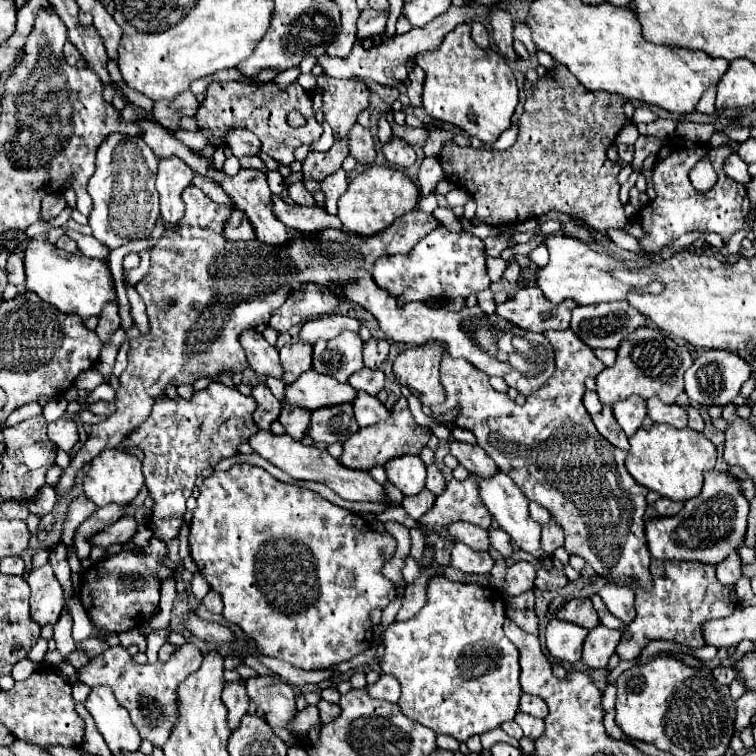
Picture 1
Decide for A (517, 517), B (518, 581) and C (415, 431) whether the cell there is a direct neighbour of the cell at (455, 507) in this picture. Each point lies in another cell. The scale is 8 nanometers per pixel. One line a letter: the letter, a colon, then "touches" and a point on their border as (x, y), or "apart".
A: touches (481, 500)
B: apart
C: apart

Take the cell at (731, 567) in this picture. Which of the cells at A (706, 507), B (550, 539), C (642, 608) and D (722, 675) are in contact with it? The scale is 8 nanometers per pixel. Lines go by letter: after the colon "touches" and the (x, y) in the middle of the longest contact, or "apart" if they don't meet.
A: touches (727, 556)
B: apart
C: touches (720, 581)
D: apart

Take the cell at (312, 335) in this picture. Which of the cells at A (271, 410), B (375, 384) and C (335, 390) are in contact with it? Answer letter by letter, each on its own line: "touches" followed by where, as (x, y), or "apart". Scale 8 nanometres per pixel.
A: apart
B: apart
C: apart

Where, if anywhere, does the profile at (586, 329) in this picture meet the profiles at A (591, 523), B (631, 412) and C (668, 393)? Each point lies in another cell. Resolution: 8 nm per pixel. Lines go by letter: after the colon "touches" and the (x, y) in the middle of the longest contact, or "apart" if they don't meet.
A: touches (581, 339)
B: apart
C: touches (630, 333)

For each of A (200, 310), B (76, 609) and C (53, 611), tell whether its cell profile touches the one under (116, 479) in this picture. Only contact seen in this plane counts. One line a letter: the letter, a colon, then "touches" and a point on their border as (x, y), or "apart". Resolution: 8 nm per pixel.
A: touches (105, 449)
B: apart
C: apart

